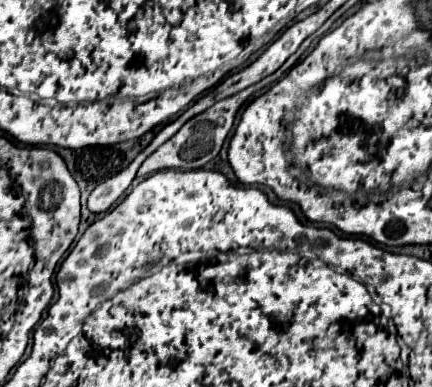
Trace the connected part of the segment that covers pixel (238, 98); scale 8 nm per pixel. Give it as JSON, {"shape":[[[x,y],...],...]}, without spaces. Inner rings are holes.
{"shape":[[[260,80],[258,84],[252,84],[244,90],[240,90],[238,94],[230,96],[230,98],[224,98],[220,102],[216,102],[210,110],[204,110],[200,114],[196,114],[194,118],[190,118],[170,140],[166,140],[156,152],[152,152],[146,162],[140,166],[138,170],[138,176],[148,176],[148,174],[154,174],[158,170],[166,170],[166,168],[176,168],[176,170],[196,170],[196,168],[202,168],[206,162],[214,160],[234,124],[234,116],[238,112],[238,108],[246,102],[248,96],[252,96],[254,92],[262,90],[264,86],[268,86],[270,80]]]}

